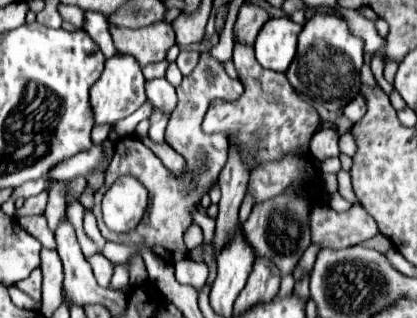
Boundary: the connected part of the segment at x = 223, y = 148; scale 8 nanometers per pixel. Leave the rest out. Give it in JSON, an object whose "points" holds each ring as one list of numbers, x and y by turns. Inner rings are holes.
{"points":[[203,52,199,56,195,70,189,76,183,76,181,86,177,86,179,102,177,102,177,108,171,112,169,126,165,130,165,142,171,144,185,158,185,176,175,176,173,172,169,172,163,166,163,162,145,144,141,144,141,140,135,140,135,138,117,140,115,156,109,164,103,188,95,194,95,208,93,208,93,214,97,216,99,230,107,240,135,244,135,246,143,244,153,254,157,248,161,248,161,250,157,250,157,254,171,264,187,258,187,246,183,242,183,234,193,222,193,218,191,218,193,210,197,210,201,198,205,194,209,194,209,190,217,182,219,172,227,162,227,146,229,146,227,134,223,134,223,132,221,134,205,134,201,130,201,122,203,122,205,112,209,110,209,104,215,98,225,96,225,100,237,100,241,94,243,94,243,84,239,80,229,78,223,64,219,60,215,60,209,52],[207,70,213,70,215,76,209,78],[123,174,131,174,135,178,145,178,145,188,151,190,151,198,149,198,149,206,147,206,147,212,145,212,141,224,137,224,137,228,129,234,115,234,105,226,105,222,101,218,101,198,107,192,107,188,115,182,115,178,123,176]]}

